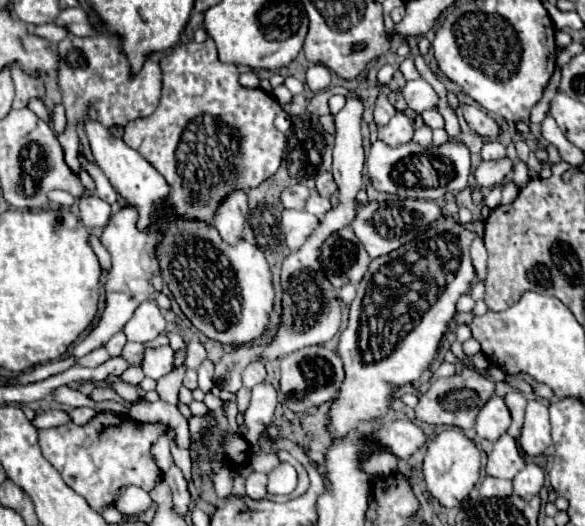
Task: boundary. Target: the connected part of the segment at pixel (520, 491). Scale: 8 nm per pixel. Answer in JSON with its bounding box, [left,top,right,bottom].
[514,464,544,500]

